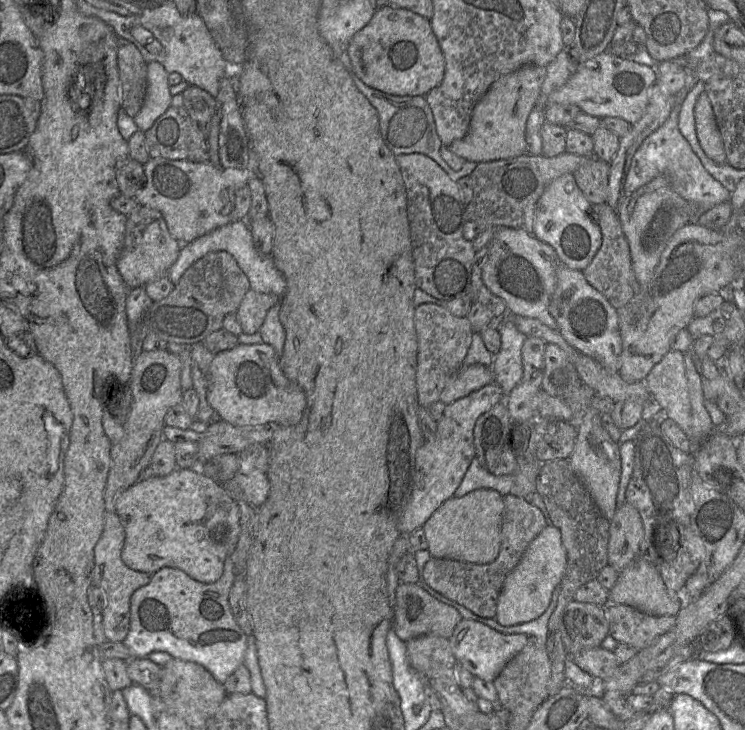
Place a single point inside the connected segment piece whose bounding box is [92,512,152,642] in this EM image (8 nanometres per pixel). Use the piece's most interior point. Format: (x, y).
(110, 574)

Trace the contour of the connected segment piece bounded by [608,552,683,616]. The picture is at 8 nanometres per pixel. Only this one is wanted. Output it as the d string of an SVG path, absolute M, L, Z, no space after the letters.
M647 552L647 557L639 556L626 567L610 591L608 604L628 605L653 616L676 616L683 607L683 597L667 589L657 567L658 561Z

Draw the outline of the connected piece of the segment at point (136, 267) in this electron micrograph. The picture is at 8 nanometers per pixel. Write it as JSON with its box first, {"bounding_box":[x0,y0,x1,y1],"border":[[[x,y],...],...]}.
{"bounding_box":[117,205,182,289],"border":[[[140,205],[127,215],[124,245],[117,267],[129,289],[145,286],[166,274],[179,256],[182,244],[170,234],[166,221],[158,210]]]}

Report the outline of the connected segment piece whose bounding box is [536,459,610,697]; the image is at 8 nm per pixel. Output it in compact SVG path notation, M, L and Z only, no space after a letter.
M567 459L542 463L536 481L536 491L546 506L550 524L561 532L562 544L567 555L567 566L558 585L557 604L548 621L546 649L551 663L551 677L548 683L548 697L551 697L568 684L565 663L570 654L563 644L560 630L563 612L566 605L573 600L576 591L585 583L597 579L601 570L608 565L610 521L602 515Z

